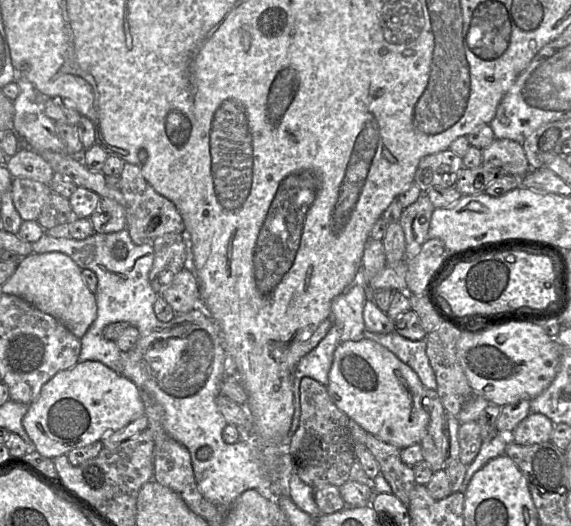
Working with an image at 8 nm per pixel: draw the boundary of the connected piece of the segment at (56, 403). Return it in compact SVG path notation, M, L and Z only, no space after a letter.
M78 361L73 367L57 372L41 388L38 397L29 405L22 425L36 451L55 459L71 450L101 441L112 431L119 430L145 414L139 388L129 379L99 361Z

